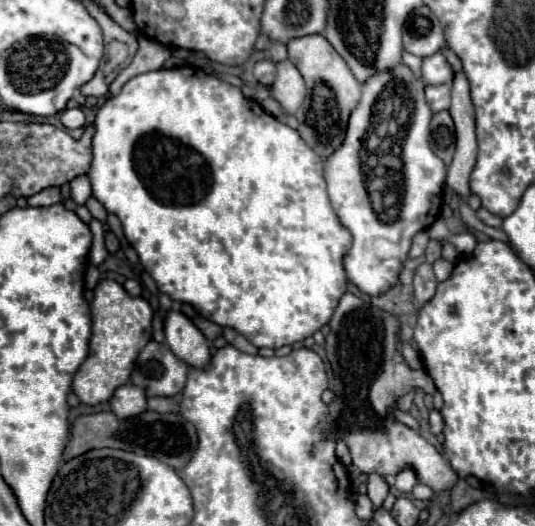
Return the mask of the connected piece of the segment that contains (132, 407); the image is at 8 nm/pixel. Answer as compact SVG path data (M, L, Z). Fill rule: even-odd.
M131 383L121 385L109 399L111 411L117 415L117 419L129 419L133 415L143 413L147 409L145 403L147 403L145 391L141 391L141 387L133 387Z

